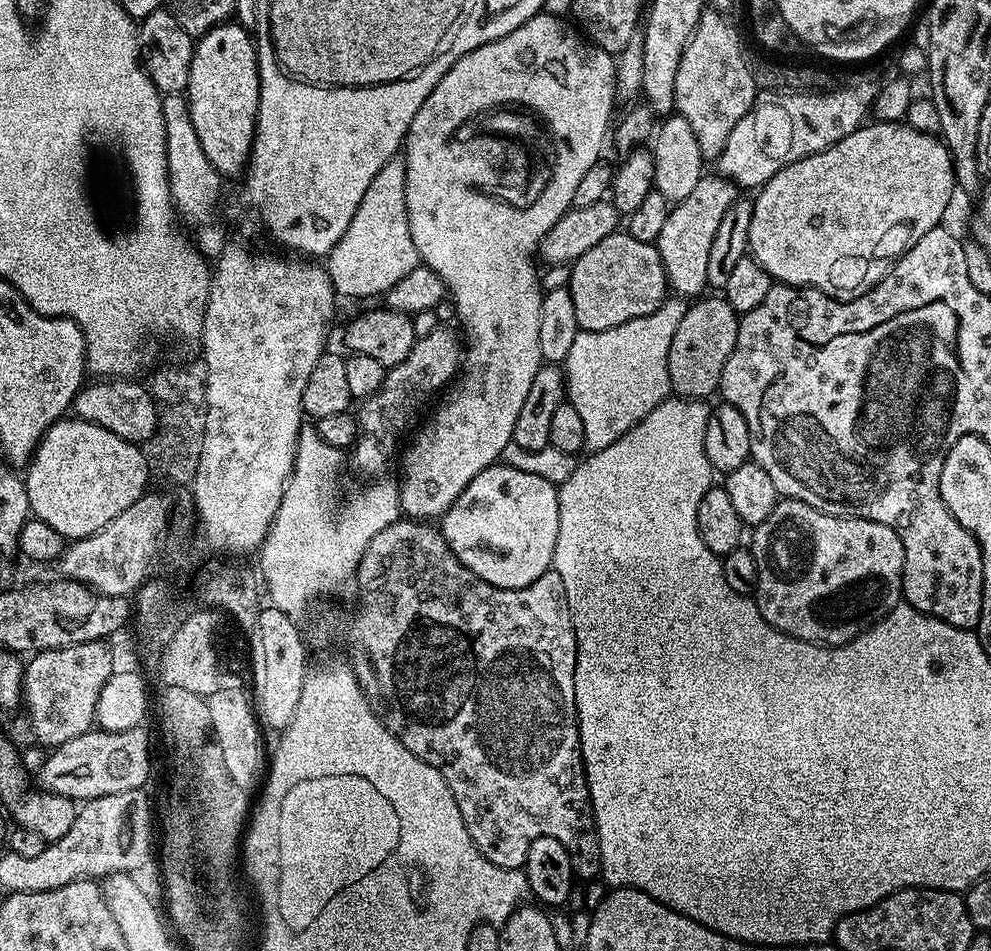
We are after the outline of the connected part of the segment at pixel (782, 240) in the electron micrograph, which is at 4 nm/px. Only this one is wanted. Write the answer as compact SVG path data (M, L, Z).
M897 122L891 126L867 124L857 128L855 132L842 138L826 151L807 156L782 170L778 170L778 174L774 174L774 178L767 180L755 193L752 217L750 218L748 252L753 260L757 260L772 275L773 281L788 284L791 288L817 288L819 292L825 292L827 296L833 296L835 300L844 300L846 294L867 292L879 282L881 273L876 272L876 264L872 260L895 261L904 253L909 252L918 242L918 238L922 238L922 234L936 232L941 227L941 225L939 226L940 219L948 212L952 191L955 193L958 188L956 175L952 169L952 155L948 153L948 147L944 145L943 139L928 132L914 130L907 122Z

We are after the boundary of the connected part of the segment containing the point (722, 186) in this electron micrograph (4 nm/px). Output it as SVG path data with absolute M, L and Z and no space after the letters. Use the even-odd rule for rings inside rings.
M706 174L687 198L671 205L666 222L662 225L662 234L658 234L655 246L664 263L671 291L677 297L696 298L708 288L706 265L710 262L710 246L714 246L714 234L718 234L722 214L730 210L736 199L737 185L719 174Z

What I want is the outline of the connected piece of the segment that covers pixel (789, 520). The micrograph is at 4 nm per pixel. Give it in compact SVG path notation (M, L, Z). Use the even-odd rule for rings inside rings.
M784 498L777 503L773 512L761 524L755 525L753 532L756 533L752 536L750 551L754 554L758 566L755 602L760 608L762 618L766 618L766 622L770 622L772 628L785 632L788 636L821 646L849 644L855 636L860 636L867 628L877 624L894 605L901 603L904 587L904 547L895 530L890 526L882 526L882 522L870 522L853 516L831 516L825 512L819 512L817 508L801 500Z

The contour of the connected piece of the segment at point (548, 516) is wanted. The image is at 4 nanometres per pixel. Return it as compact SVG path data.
M503 462L491 464L458 498L438 524L438 531L448 543L448 549L476 575L477 580L490 582L495 588L525 588L552 568L554 546L558 542L558 488L538 478L538 474L526 474Z

